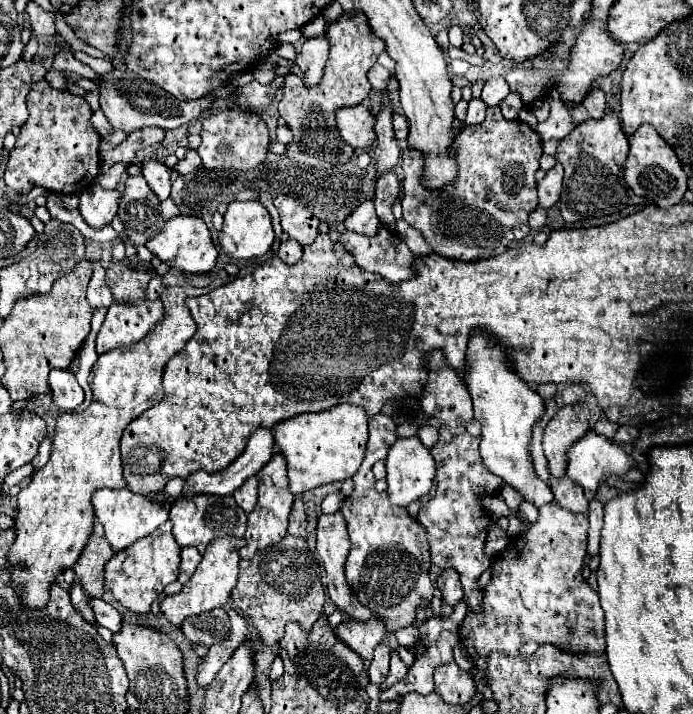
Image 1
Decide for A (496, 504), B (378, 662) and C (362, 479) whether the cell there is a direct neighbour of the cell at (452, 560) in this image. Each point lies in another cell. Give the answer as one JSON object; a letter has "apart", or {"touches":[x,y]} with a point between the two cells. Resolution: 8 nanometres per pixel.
{"A":{"touches":[484,507]},"B":"apart","C":{"touches":[426,538]}}

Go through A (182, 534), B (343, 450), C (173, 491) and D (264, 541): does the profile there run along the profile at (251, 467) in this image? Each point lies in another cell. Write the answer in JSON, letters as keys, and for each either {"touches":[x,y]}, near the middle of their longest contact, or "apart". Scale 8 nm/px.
{"A":{"touches":[205,494]},"B":{"touches":[273,440]},"C":{"touches":[181,489]},"D":{"touches":[265,463]}}

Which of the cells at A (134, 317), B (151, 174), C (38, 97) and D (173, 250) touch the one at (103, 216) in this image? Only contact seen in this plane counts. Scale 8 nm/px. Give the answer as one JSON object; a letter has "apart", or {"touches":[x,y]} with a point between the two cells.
{"A":"apart","B":"apart","C":{"touches":[87,187]},"D":"apart"}

